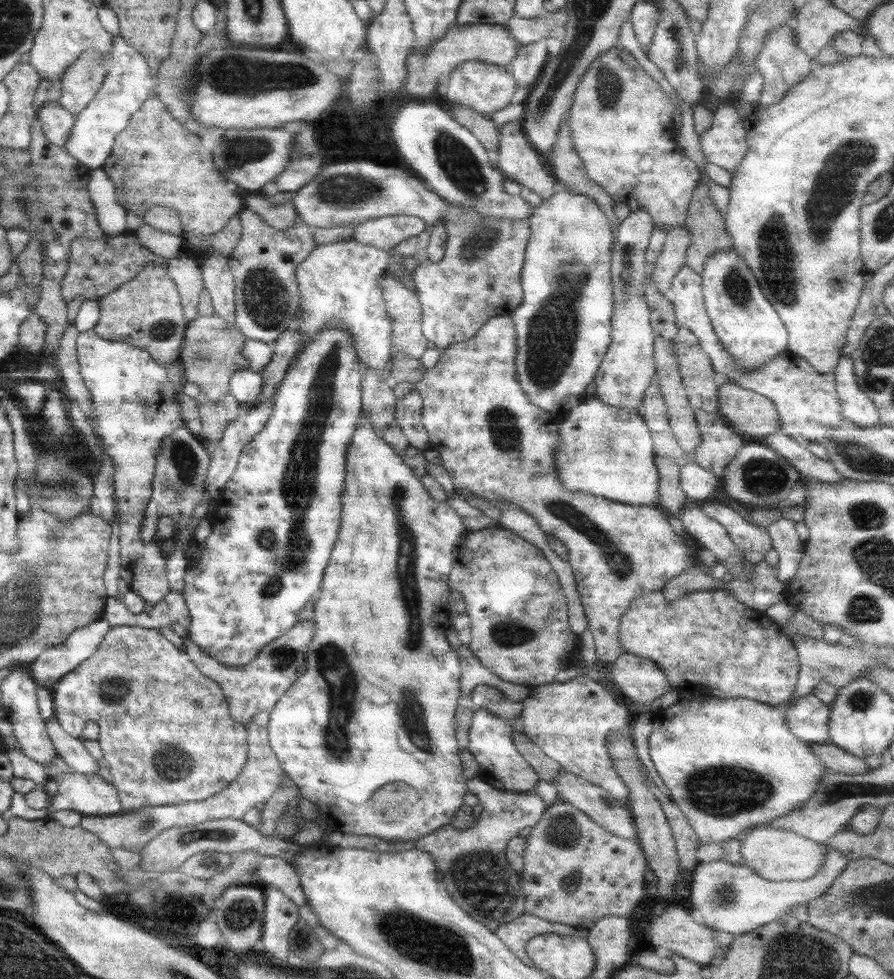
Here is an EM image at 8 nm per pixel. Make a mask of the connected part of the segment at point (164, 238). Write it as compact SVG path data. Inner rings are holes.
M144 224L133 235L140 245L152 250L154 254L160 257L173 259L184 252L182 236L154 229L150 224Z

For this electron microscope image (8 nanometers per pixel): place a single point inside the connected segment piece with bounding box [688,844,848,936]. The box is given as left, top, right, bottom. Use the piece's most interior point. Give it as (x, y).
(733, 898)

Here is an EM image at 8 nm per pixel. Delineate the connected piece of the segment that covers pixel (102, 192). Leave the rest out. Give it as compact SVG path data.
M101 167L92 169L87 189L96 209L97 221L105 236L127 232L128 212L116 202L114 183Z

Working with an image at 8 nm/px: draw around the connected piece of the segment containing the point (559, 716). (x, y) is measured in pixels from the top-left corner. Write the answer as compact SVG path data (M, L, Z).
M587 673L566 682L553 680L551 683L530 688L526 700L521 703L524 707L521 719L527 738L563 770L601 786L628 808L629 790L613 767L613 758L607 750L607 740L614 731L630 726L633 714L612 691L605 689L604 685Z

